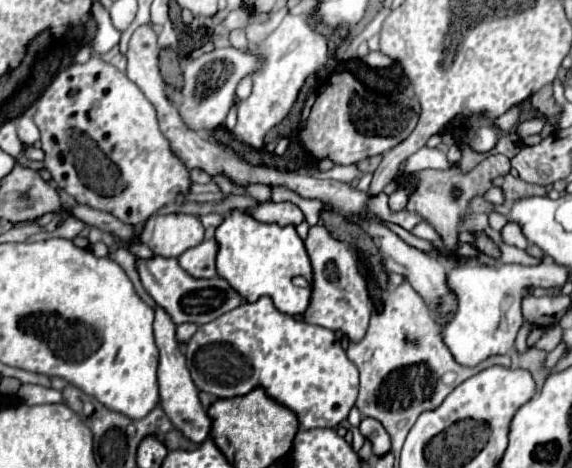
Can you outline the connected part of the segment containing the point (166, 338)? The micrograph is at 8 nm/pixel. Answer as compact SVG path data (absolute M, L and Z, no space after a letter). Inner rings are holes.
M156 305L154 309L154 337L156 337L156 347L160 349L160 365L158 365L158 385L160 385L160 405L168 413L168 419L174 423L178 431L182 431L190 441L202 443L210 435L210 417L200 405L198 399L198 389L192 383L190 371L186 367L186 359L178 349L176 341L176 325L172 323L170 315Z

